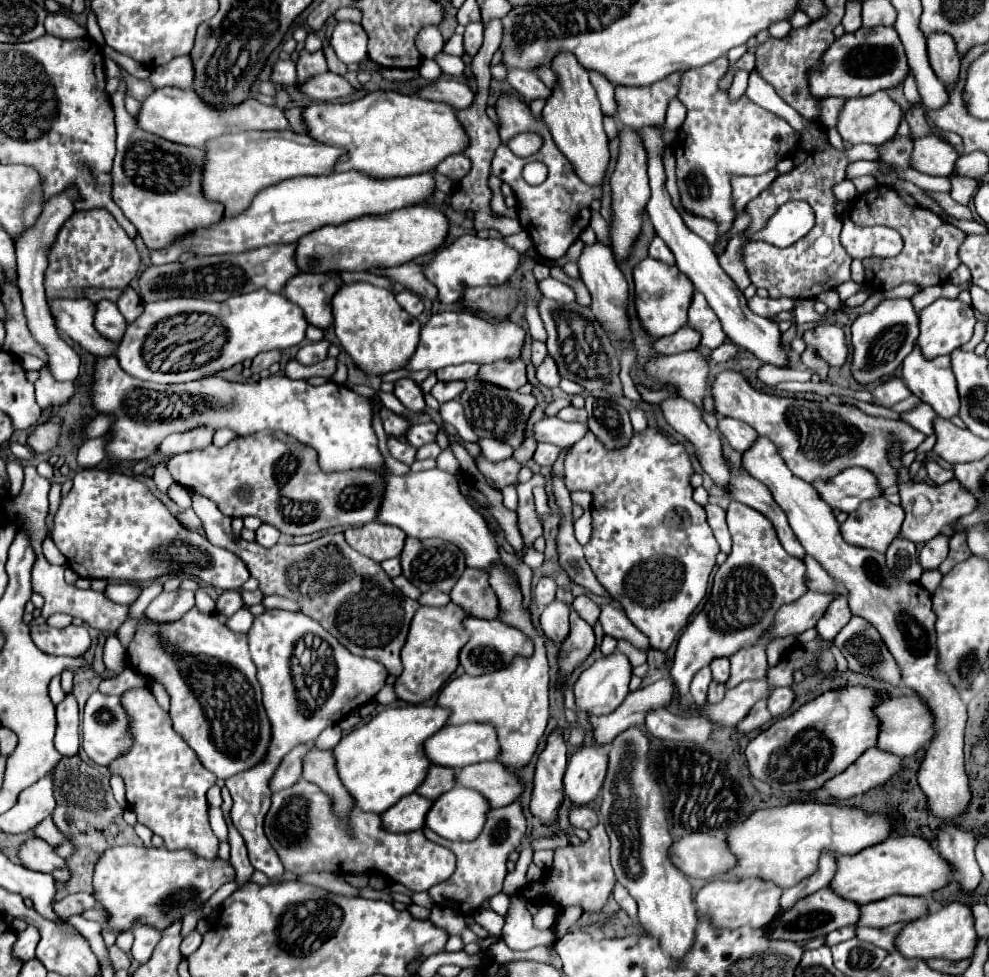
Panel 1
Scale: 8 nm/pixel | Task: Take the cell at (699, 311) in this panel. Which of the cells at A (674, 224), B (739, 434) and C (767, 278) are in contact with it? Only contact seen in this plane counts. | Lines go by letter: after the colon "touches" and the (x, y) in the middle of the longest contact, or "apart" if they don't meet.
A: touches (713, 311)
B: apart
C: apart

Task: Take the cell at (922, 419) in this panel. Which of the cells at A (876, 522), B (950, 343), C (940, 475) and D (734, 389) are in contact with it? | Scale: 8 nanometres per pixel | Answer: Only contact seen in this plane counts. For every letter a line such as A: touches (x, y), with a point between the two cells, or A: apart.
A: apart
B: apart
C: apart
D: touches (914, 427)

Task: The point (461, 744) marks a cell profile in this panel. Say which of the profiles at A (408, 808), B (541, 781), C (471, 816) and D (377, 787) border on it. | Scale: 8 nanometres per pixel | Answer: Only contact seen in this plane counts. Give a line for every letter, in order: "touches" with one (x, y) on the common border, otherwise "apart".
A: apart
B: apart
C: apart
D: touches (427, 738)

